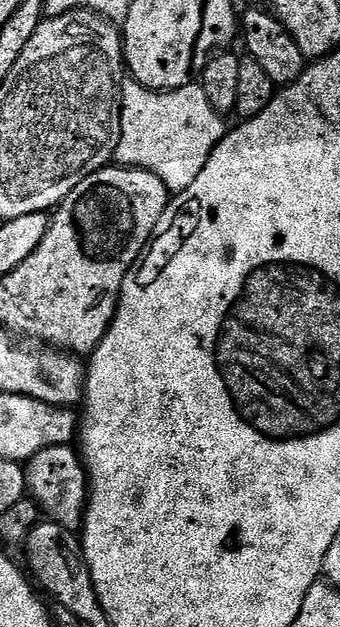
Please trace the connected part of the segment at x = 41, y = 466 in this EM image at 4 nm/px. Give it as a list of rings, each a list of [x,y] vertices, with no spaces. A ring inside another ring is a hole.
[[[72,446],[42,448],[42,452],[38,452],[33,458],[28,459],[26,473],[28,494],[41,511],[62,528],[73,532],[79,531],[84,524],[90,493],[89,473],[85,470],[79,453]]]

